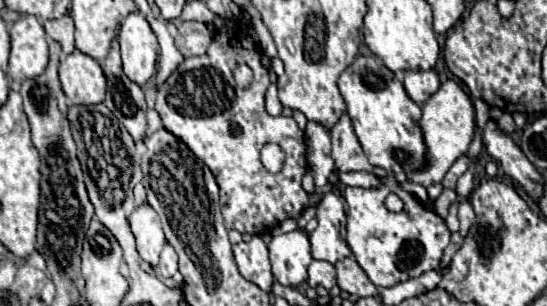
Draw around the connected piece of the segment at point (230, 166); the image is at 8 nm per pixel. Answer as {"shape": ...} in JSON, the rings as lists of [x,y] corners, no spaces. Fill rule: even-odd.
{"shape":[[[229,43],[217,45],[215,53],[205,53],[205,57],[189,57],[185,59],[177,71],[165,81],[165,85],[157,91],[157,103],[155,109],[163,119],[163,125],[167,131],[171,131],[175,137],[179,137],[215,175],[215,181],[219,185],[221,193],[221,211],[225,219],[227,229],[237,229],[239,233],[253,233],[263,235],[271,231],[275,225],[285,221],[287,217],[299,217],[299,213],[319,201],[317,195],[309,195],[301,187],[301,177],[307,171],[307,159],[305,159],[305,139],[303,131],[297,127],[293,117],[271,117],[265,111],[265,91],[269,87],[269,73],[261,67],[261,55],[257,47],[251,49],[237,49],[229,53]],[[237,63],[247,63],[253,69],[253,83],[249,89],[239,89],[233,79],[233,69]],[[265,143],[277,143],[283,147],[287,159],[283,169],[273,175],[263,169],[259,153]]]}

